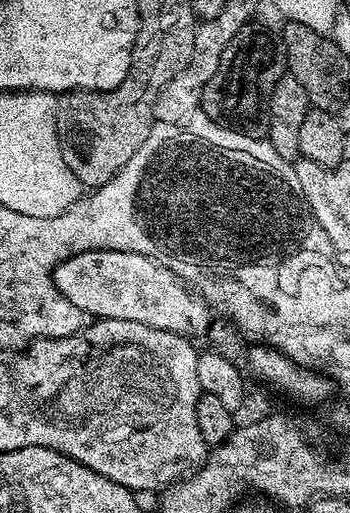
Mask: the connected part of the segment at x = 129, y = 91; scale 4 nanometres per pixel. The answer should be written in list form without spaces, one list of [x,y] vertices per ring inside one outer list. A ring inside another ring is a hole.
[[[136,72],[118,84],[116,90],[70,90],[56,99],[55,124],[58,144],[66,168],[70,168],[80,184],[87,189],[99,189],[112,179],[145,143],[155,121],[157,96],[167,82],[164,78],[139,78]]]

